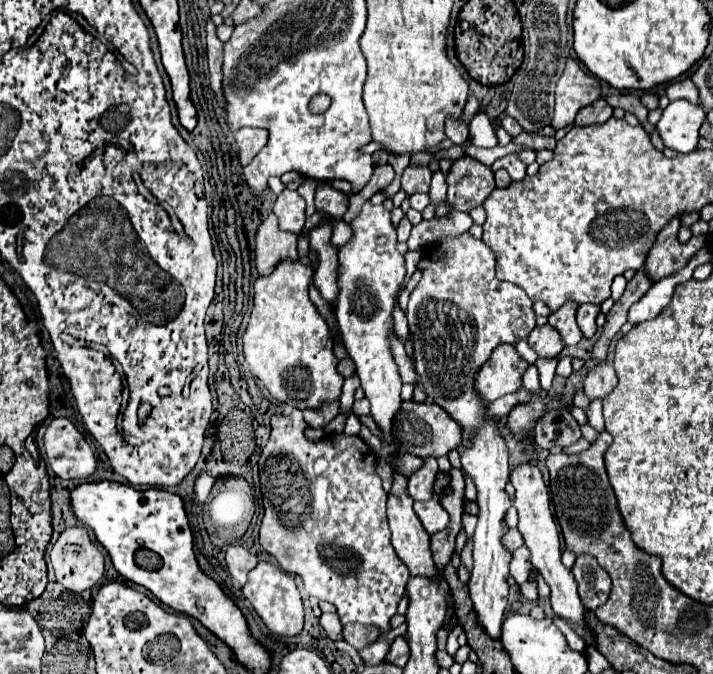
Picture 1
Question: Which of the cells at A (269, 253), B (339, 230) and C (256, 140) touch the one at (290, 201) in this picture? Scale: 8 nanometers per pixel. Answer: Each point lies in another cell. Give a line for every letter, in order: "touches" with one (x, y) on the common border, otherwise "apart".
A: touches (280, 227)
B: apart
C: apart

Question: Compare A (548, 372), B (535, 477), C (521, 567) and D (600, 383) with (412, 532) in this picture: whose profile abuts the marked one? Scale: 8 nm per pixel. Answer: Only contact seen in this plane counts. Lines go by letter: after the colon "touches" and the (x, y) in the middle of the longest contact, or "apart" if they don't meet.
A: apart
B: apart
C: apart
D: apart

